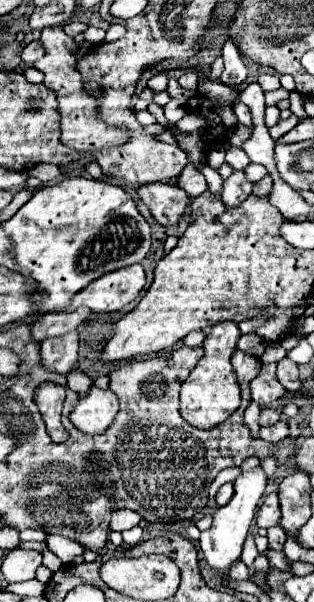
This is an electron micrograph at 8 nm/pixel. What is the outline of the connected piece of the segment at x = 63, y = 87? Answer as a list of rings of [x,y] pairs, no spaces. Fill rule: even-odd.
[[[62,26],[44,28],[42,30],[42,44],[46,48],[46,56],[36,60],[34,68],[44,74],[44,86],[56,92],[56,98],[60,104],[60,116],[62,116],[62,122],[60,122],[62,142],[74,150],[100,150],[100,148],[120,146],[120,144],[128,142],[130,134],[124,128],[110,126],[96,116],[96,110],[98,110],[96,98],[92,100],[92,96],[84,88],[80,72],[74,70],[76,68],[76,56],[72,54],[72,50],[76,50],[78,46],[70,36],[64,34]]]

